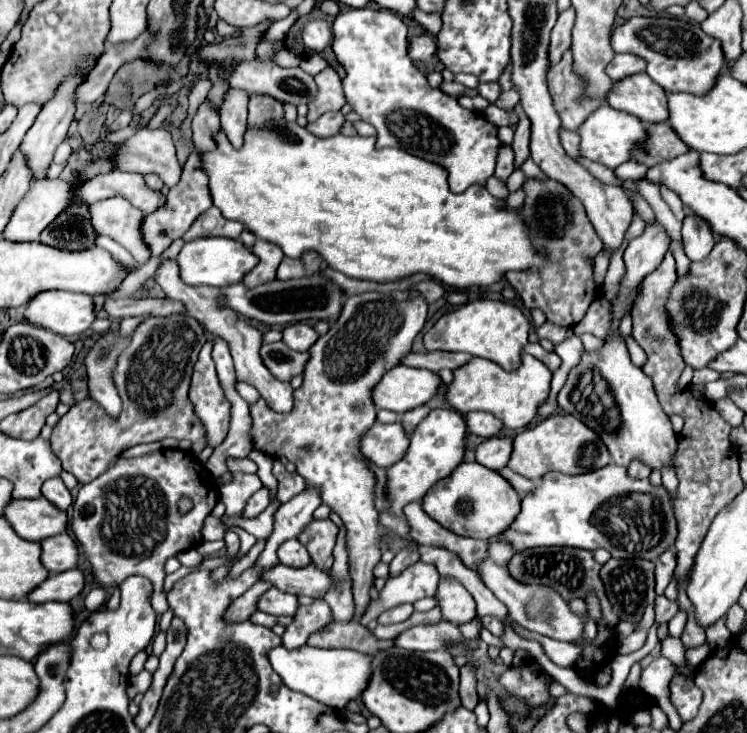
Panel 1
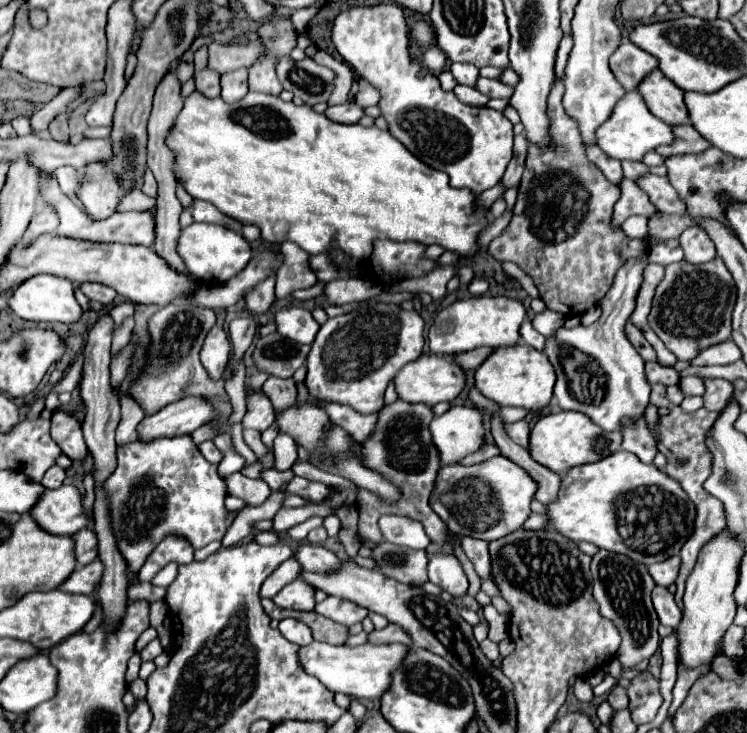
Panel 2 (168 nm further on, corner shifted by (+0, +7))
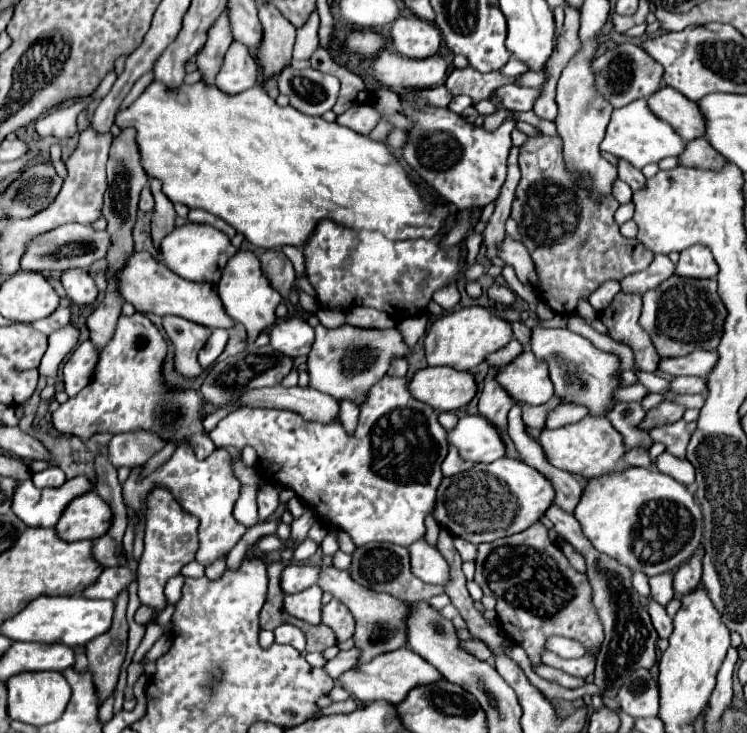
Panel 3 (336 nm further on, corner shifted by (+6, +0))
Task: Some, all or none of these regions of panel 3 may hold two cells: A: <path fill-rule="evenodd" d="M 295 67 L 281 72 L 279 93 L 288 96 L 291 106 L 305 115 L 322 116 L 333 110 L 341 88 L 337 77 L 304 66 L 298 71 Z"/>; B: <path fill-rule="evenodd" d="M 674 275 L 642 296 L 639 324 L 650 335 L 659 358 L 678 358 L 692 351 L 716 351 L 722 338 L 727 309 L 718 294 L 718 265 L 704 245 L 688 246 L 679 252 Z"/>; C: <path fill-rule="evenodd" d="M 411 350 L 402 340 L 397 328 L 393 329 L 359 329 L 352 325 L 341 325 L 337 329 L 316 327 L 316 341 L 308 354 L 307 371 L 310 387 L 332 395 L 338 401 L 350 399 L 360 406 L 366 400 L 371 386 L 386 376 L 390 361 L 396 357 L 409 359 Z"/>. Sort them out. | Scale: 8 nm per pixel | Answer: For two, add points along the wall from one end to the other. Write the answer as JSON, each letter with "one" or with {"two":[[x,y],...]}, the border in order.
{"A":"one","B":{"two":[[674,275],[690,278],[715,278]]},"C":"one"}

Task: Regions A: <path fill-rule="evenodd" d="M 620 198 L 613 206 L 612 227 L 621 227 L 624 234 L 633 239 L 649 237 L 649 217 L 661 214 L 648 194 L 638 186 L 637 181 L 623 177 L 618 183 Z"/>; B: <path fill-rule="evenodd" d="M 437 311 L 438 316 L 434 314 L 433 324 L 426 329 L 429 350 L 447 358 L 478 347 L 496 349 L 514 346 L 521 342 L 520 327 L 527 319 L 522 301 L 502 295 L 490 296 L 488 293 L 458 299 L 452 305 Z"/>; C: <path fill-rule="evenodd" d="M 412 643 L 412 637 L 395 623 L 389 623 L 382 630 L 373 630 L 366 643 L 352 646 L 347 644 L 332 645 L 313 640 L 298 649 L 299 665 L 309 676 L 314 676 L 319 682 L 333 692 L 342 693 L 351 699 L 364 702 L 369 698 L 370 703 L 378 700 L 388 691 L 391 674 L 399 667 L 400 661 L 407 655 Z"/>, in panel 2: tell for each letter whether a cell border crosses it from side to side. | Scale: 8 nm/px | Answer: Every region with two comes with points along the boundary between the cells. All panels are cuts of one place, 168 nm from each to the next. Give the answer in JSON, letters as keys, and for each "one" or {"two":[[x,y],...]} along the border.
{"A":{"two":[[648,218],[640,214],[630,215],[621,226]]},"B":"one","C":{"two":[[366,641],[372,643],[396,642],[410,646]]}}

